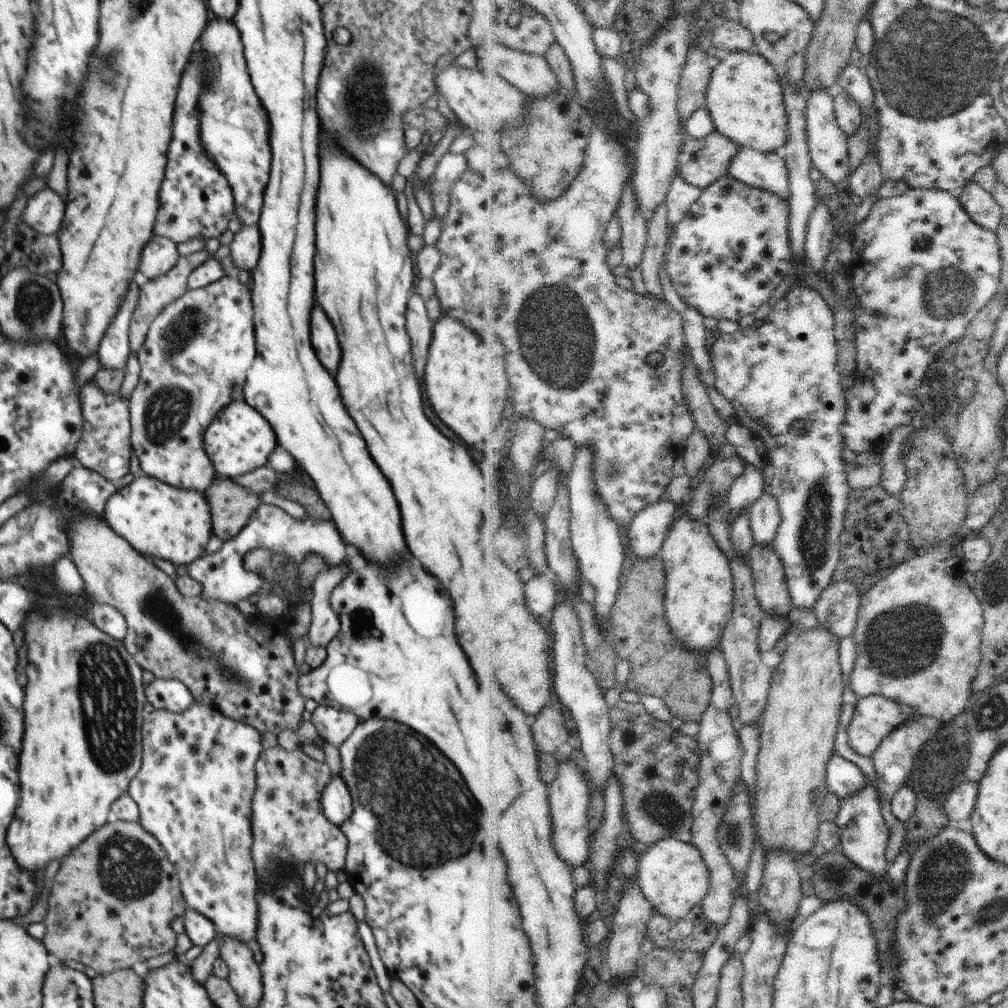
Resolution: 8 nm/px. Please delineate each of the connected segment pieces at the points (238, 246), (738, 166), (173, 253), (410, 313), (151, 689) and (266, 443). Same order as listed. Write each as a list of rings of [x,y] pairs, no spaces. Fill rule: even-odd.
[[[242,225],[242,228],[234,234],[234,240],[230,244],[230,255],[238,270],[252,270],[260,258],[262,252],[262,240],[258,226]]]
[[[744,148],[732,164],[730,175],[746,182],[752,187],[757,187],[780,196],[783,200],[790,202],[792,197],[791,169],[784,156],[784,152],[766,153],[755,149]]]
[[[154,235],[143,247],[138,266],[142,280],[156,279],[167,274],[179,258],[177,245],[168,238]]]
[[[412,290],[410,293],[407,303],[407,326],[408,334],[412,338],[414,368],[416,368],[416,374],[422,376],[434,322],[428,317],[428,310],[426,310],[424,298],[415,291]]]
[[[155,679],[144,686],[145,698],[154,709],[184,713],[195,701],[189,689],[175,679]]]
[[[244,400],[233,401],[225,408],[222,408],[218,415],[210,422],[205,434],[203,435],[203,448],[206,455],[218,476],[222,478],[234,479],[248,472],[253,472],[256,468],[266,466],[269,455],[277,446],[276,436],[272,428],[266,424],[266,420],[254,411]]]

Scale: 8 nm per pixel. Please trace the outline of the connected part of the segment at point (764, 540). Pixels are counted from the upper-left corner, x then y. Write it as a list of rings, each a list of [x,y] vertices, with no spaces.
[[[766,493],[750,514],[755,543],[760,547],[770,547],[777,540],[779,529],[784,523],[778,500]]]

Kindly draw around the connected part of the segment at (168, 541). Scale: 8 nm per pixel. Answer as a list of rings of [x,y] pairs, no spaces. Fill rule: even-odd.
[[[147,475],[144,478],[134,479],[131,484],[122,489],[118,488],[107,501],[103,516],[112,531],[126,540],[140,555],[169,561],[176,568],[190,565],[198,558],[207,555],[206,546],[213,536],[211,509],[203,492],[172,487]]]

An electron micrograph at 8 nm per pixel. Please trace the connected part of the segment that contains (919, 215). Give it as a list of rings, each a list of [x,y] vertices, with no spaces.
[[[911,188],[904,195],[893,198],[881,198],[874,206],[865,224],[852,223],[851,230],[866,237],[867,248],[864,254],[858,259],[853,271],[854,282],[856,282],[857,296],[861,299],[860,312],[862,316],[857,318],[857,356],[858,375],[855,386],[847,390],[847,396],[851,408],[847,417],[847,422],[843,425],[843,434],[847,437],[847,446],[856,454],[866,452],[879,452],[883,454],[886,448],[880,445],[886,436],[892,438],[896,428],[903,425],[914,425],[917,413],[922,409],[922,402],[919,398],[919,391],[928,375],[928,368],[937,360],[938,354],[955,341],[963,339],[966,335],[968,324],[974,319],[976,314],[987,307],[987,304],[997,294],[1000,289],[1001,278],[1001,247],[996,232],[984,229],[969,216],[963,208],[957,194],[944,191],[942,189],[914,189]]]

